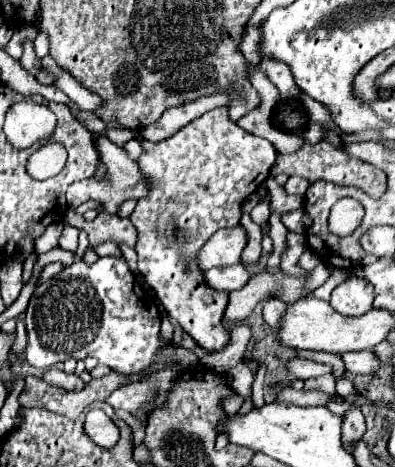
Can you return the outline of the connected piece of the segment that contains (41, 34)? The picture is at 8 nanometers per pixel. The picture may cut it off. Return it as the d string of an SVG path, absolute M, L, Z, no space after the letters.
M36 20L36 22L34 22L34 26L36 26L36 30L38 30L38 36L36 36L36 40L34 40L36 54L38 54L38 58L44 58L44 56L48 56L50 40L48 40L48 34L40 28L40 20Z

